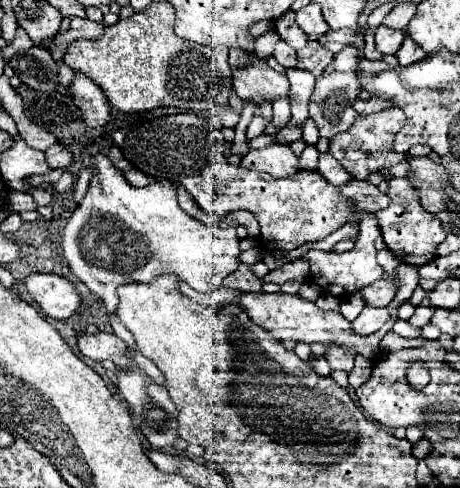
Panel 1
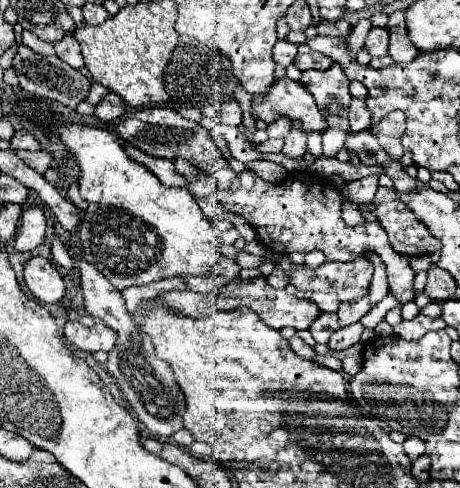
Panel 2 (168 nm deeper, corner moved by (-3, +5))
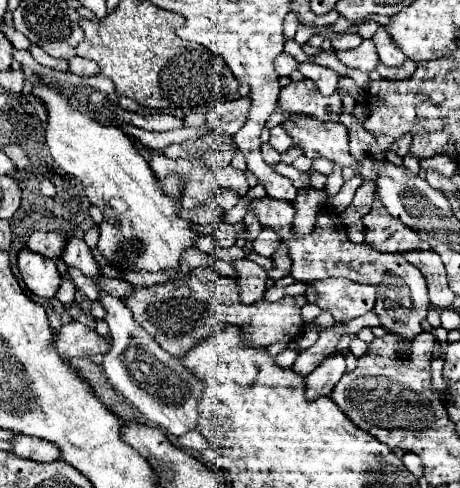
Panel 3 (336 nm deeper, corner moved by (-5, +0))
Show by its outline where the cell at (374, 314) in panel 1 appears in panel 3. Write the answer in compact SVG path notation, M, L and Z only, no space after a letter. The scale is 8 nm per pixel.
M346 354L328 356L320 368L306 376L306 400L328 396L346 370Z

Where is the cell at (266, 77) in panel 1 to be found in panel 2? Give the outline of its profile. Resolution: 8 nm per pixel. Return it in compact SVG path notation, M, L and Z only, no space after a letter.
M276 79L266 95L252 99L252 115L266 123L288 115L290 119L298 119L304 131L326 129L326 121L322 119L314 97L310 97L310 93L300 81L292 79Z

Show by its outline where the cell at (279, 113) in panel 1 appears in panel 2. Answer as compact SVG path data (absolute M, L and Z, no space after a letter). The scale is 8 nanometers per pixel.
M280 117L268 125L266 133L268 133L268 137L286 137L290 131L290 125L292 125L292 121L288 117Z

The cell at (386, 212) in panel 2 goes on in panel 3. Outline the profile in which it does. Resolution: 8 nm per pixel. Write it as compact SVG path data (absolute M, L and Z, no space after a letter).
M374 204L374 210L362 218L364 244L378 252L408 252L416 248L430 248L428 242L420 240L416 232L404 228L400 220L388 216L382 204Z

